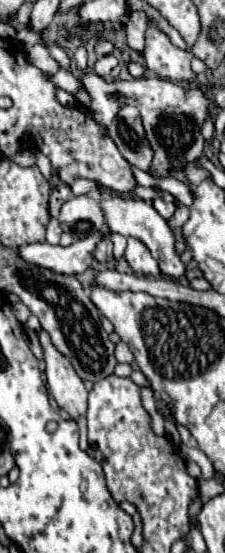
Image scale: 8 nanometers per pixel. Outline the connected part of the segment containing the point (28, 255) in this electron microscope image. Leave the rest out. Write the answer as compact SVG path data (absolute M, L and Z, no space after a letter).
M86 237L74 241L70 247L50 245L50 243L30 243L18 247L18 257L30 265L50 269L58 275L80 275L92 263L92 251L98 237Z

